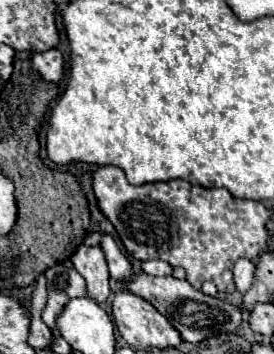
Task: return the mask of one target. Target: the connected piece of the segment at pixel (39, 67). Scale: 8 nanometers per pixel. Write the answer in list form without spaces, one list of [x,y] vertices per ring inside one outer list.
[[[55,48],[33,54],[29,64],[41,74],[41,78],[45,78],[45,82],[59,82],[63,76],[63,54]]]

